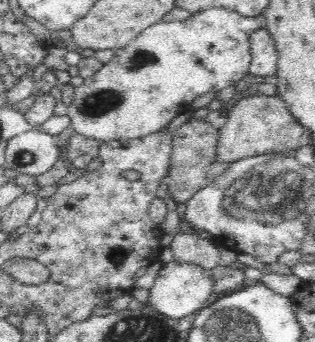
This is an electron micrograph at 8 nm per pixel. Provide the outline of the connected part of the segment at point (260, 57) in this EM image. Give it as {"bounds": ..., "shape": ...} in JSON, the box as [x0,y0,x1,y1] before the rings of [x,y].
{"bounds":[249,27,278,80],"shape":[[[266,27],[252,32],[250,36],[251,64],[249,75],[263,80],[276,77],[278,52],[275,41]]]}

